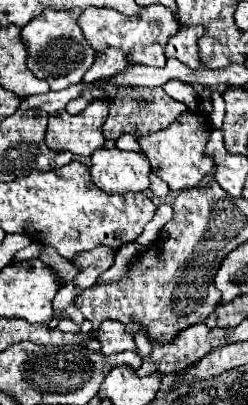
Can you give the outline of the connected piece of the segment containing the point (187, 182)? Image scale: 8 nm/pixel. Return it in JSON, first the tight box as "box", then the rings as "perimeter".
{"box":[138,111,214,191],"perimeter":[[[184,111],[166,129],[138,137],[138,143],[152,165],[152,173],[164,179],[172,191],[184,191],[196,187],[206,175],[214,171],[214,159],[206,153],[206,143],[212,129],[210,115],[202,111]]]}

